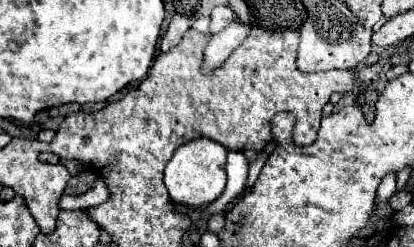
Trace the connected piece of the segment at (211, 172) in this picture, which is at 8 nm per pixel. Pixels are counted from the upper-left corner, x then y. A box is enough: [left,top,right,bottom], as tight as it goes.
[165,138,227,206]

